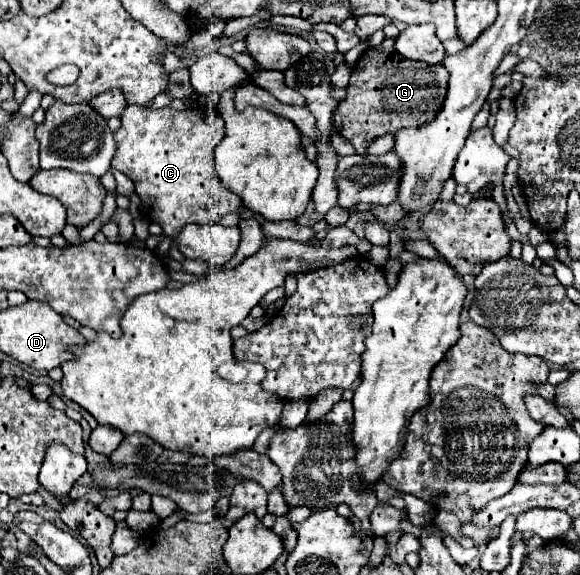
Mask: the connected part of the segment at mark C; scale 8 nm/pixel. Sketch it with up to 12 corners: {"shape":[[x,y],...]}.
{"shape":[[126,106],[112,168],[176,238],[240,208],[224,120]]}

